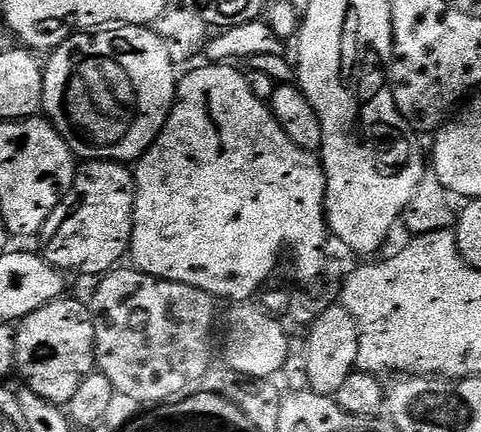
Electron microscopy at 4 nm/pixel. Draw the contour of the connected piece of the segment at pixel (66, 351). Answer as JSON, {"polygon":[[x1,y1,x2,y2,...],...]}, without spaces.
{"polygon":[[53,300,48,306,40,306,40,310,17,321,16,329,16,372,22,375,26,383,23,385,48,402,69,405,80,382,84,382,96,368,94,313,78,300]]}

